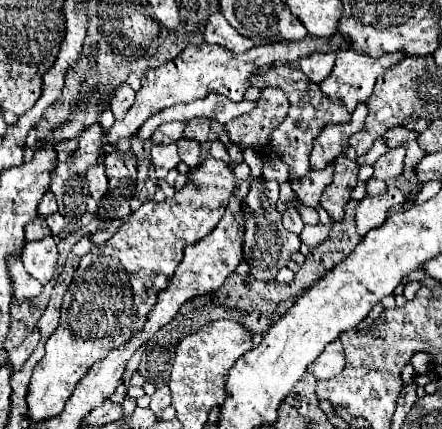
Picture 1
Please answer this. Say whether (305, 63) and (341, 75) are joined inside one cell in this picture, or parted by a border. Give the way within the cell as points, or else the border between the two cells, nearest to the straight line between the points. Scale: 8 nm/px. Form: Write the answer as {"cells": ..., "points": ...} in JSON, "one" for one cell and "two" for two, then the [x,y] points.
{"cells":"two","points":[[319,84],[321,83],[321,81],[324,81],[330,75],[330,72],[333,70],[333,67],[336,63],[336,52]]}

